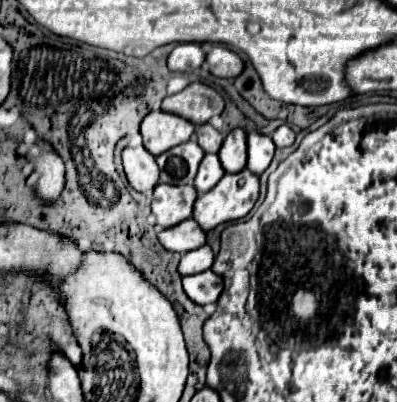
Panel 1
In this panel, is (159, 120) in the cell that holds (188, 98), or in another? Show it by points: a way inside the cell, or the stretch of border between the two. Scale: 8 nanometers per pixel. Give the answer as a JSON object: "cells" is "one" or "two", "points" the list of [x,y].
{"cells":"two","points":[[161,109],[172,114],[178,114],[178,116],[183,116],[184,118],[186,118],[186,120],[191,120],[197,127]]}

